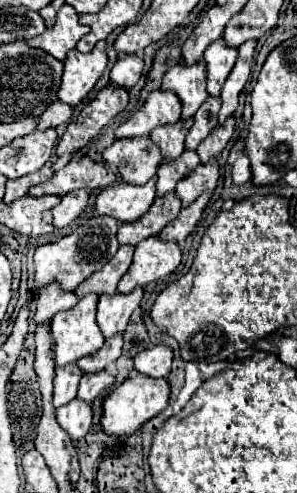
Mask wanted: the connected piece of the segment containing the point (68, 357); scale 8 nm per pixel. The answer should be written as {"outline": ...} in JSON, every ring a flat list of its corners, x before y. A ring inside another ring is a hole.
{"outline":[[85,296,77,302,75,308,67,312,59,312,51,320,51,336,53,336,53,360,55,366,65,366,77,362,83,356,91,356,105,342,97,322,97,296]]}

